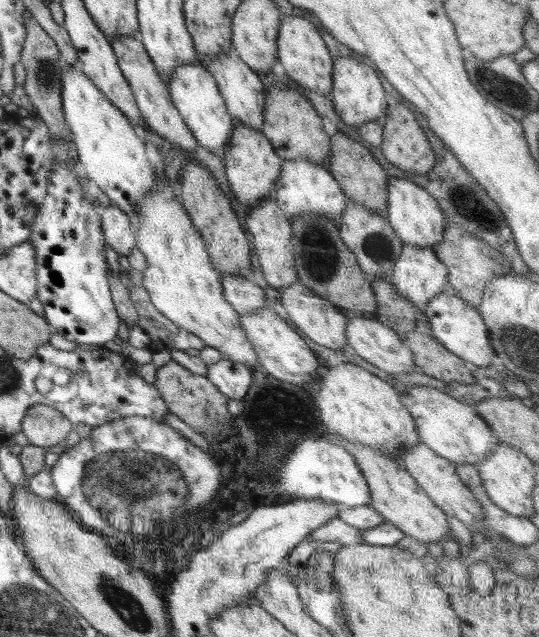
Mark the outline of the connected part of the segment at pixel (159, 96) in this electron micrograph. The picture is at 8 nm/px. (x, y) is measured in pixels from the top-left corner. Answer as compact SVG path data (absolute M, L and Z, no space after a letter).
M137 36L118 37L108 40L147 126L171 144L175 144L178 148L194 152L195 148L197 148L197 140L194 138L192 132L190 132L178 109L174 106L169 87L160 78L159 73L156 72L155 64L144 49L142 42L138 40Z

